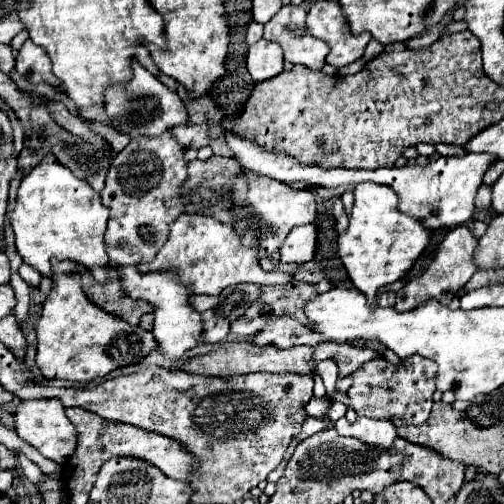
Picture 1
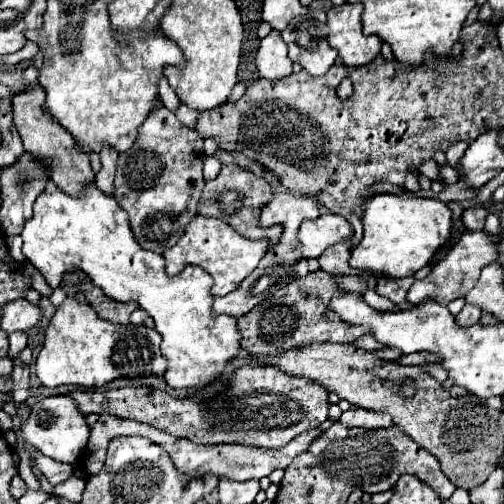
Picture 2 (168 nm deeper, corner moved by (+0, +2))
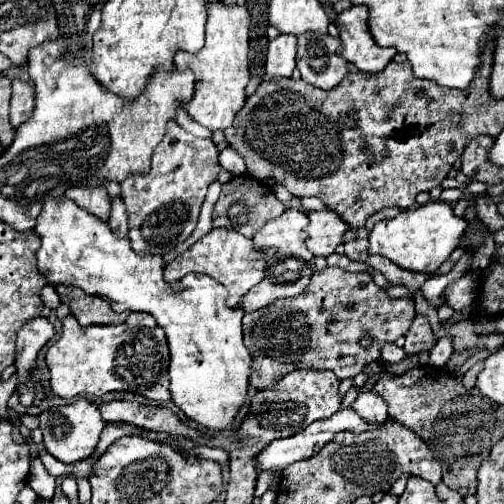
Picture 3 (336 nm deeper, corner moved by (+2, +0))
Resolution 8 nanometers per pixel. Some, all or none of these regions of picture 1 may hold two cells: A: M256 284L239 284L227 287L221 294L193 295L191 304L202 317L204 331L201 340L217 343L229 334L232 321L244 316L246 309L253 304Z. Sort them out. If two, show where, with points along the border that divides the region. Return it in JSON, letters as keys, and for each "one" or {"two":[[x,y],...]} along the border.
{"A":"one"}

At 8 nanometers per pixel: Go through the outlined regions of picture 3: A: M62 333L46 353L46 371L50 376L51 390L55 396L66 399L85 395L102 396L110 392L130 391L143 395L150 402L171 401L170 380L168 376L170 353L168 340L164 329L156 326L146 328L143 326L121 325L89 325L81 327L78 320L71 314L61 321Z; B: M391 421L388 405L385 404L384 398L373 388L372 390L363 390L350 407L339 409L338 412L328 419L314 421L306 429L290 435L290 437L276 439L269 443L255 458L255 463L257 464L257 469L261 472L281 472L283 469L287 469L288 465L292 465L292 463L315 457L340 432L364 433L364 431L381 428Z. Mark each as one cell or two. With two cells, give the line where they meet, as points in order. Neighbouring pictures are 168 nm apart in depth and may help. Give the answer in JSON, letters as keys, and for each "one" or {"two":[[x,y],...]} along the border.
{"A":"one","B":{"two":[[350,406],[365,420],[370,422],[384,422],[389,418]]}}

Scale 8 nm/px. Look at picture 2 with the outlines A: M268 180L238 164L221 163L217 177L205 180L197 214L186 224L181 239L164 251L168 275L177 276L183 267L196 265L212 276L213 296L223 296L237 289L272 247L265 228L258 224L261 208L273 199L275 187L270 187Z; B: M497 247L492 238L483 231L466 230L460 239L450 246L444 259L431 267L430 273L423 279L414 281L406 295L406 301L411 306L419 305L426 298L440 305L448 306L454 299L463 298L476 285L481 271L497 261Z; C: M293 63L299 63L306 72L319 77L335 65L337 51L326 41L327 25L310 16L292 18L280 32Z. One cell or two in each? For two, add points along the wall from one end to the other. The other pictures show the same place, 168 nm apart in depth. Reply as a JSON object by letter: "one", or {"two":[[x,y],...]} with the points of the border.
{"A":{"two":[[197,214],[220,217],[239,234],[246,237],[252,239],[265,238]]},"B":"one","C":"one"}

